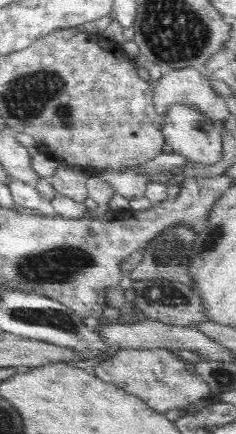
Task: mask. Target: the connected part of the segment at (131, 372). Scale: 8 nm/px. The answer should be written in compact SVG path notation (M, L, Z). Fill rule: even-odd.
M123 348L90 371L105 383L141 398L161 414L165 414L167 410L189 411L189 404L195 404L203 396L209 395L208 385L200 375L197 372L196 375L191 375L185 369L185 363L181 359L175 359L169 348Z

